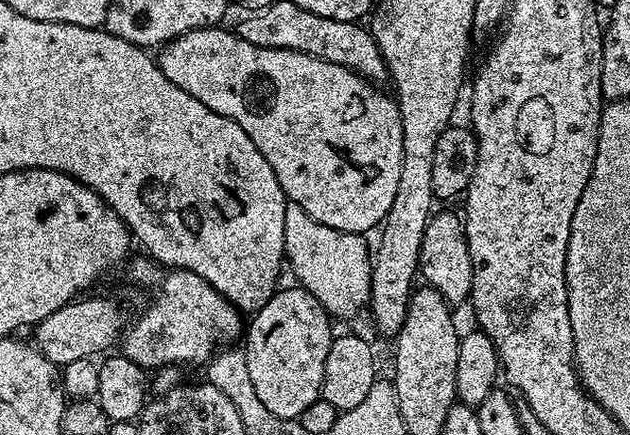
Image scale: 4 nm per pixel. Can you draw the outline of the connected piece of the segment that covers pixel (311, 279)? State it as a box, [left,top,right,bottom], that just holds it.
[284,203,372,318]

